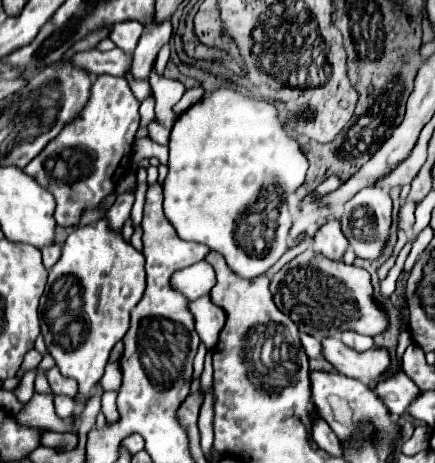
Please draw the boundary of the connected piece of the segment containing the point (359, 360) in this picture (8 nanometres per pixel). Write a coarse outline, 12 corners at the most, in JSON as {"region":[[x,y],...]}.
{"region":[[323,340],[323,356],[355,380],[375,382],[389,374],[387,348],[355,352],[341,340]]}

